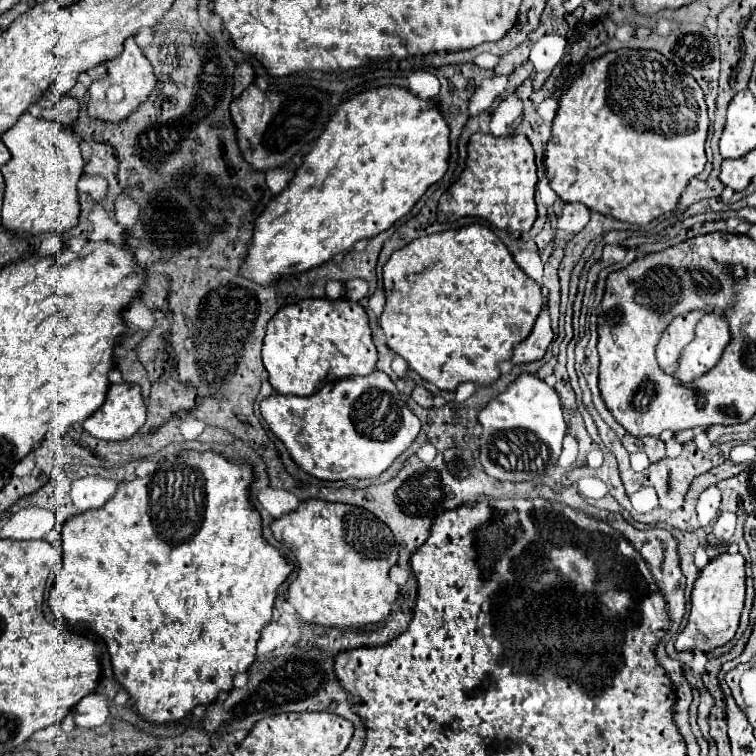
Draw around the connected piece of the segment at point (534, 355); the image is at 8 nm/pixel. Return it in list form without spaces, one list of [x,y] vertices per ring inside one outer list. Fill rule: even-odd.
[[[542,307],[542,313],[538,315],[538,321],[530,333],[528,339],[524,339],[516,349],[512,357],[512,365],[532,363],[544,357],[548,345],[552,343],[552,329],[550,329],[550,315],[548,307]]]

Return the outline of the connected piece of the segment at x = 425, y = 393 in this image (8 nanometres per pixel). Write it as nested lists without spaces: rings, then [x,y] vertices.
[[[418,385],[414,391],[412,391],[412,399],[414,399],[414,401],[420,405],[420,407],[426,407],[426,409],[430,409],[430,407],[434,405],[434,403],[432,403],[432,401],[434,401],[432,393],[430,393],[428,389],[420,387],[420,385]]]

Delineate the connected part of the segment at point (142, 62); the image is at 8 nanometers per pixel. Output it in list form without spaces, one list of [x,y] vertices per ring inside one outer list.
[[[132,37],[128,41],[124,41],[124,51],[118,57],[96,65],[94,69],[88,71],[88,75],[92,77],[92,85],[88,89],[88,95],[90,95],[88,113],[96,119],[114,121],[114,123],[126,119],[132,111],[136,111],[138,105],[148,99],[148,95],[152,93],[152,89],[156,85],[152,65],[146,61],[142,49],[134,43]]]

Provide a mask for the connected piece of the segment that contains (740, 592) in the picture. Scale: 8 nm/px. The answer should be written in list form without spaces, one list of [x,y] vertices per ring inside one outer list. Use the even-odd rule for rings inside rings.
[[[722,553],[700,571],[700,577],[694,585],[692,599],[690,599],[688,625],[676,639],[676,651],[688,649],[694,653],[696,651],[708,653],[714,647],[720,647],[734,639],[744,609],[744,581],[746,581],[744,557],[740,553],[736,555]]]

